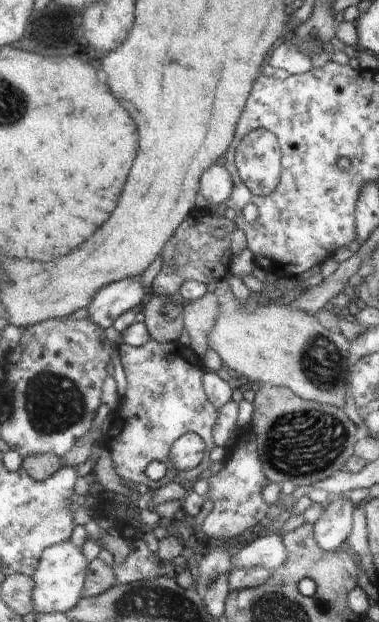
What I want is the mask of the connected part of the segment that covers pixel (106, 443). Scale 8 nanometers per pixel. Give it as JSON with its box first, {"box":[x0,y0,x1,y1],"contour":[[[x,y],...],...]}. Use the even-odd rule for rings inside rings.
{"box":[102,339,218,489],"contour":[[[121,339],[117,348],[117,356],[119,356],[119,360],[123,364],[123,370],[127,379],[127,390],[125,390],[123,398],[120,399],[117,410],[110,415],[112,424],[102,442],[103,447],[108,448],[111,452],[115,472],[123,480],[135,482],[135,484],[141,482],[150,489],[161,488],[161,486],[169,484],[169,482],[175,480],[177,474],[180,474],[178,482],[191,486],[197,480],[197,476],[213,463],[209,458],[209,452],[216,446],[216,444],[213,444],[213,430],[218,420],[214,403],[210,401],[210,397],[207,394],[203,394],[205,379],[203,378],[201,360],[199,360],[200,356],[197,356],[197,353],[191,347],[181,344],[179,341],[155,342],[150,340],[143,346],[132,347],[121,342]],[[185,433],[197,434],[203,440],[204,455],[201,456],[201,462],[195,468],[191,468],[187,472],[179,472],[169,462],[169,451],[173,442]],[[153,460],[165,464],[166,474],[164,479],[154,481],[145,474],[147,464],[153,462]]]}

